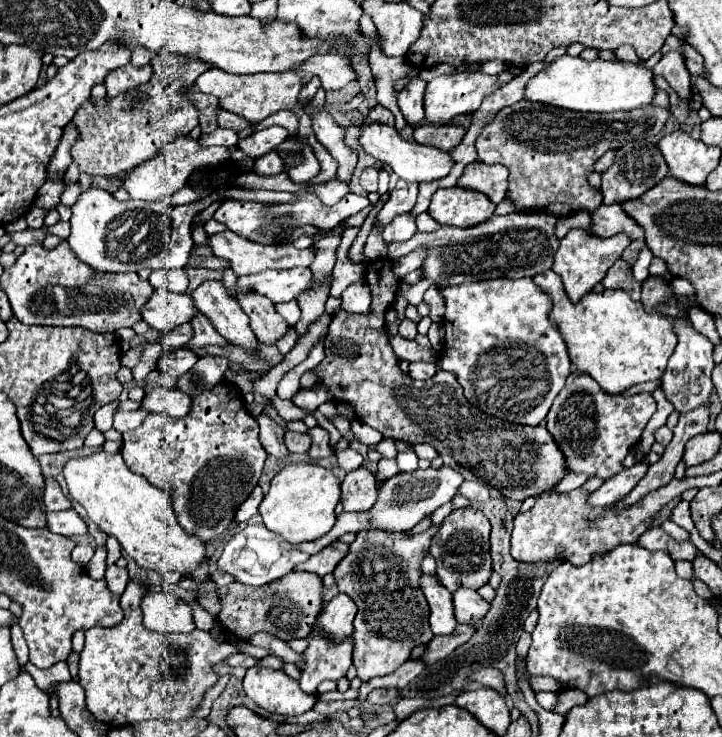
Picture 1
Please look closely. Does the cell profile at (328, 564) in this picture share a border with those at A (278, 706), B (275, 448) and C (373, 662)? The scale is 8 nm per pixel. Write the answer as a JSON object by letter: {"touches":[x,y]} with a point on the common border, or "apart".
{"A":"apart","B":"apart","C":{"touches":[341,559]}}

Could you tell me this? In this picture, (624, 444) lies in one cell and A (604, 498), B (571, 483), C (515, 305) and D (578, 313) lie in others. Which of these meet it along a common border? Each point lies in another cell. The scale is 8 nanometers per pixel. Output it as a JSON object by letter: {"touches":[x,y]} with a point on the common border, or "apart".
{"A":{"touches":[615,474]},"B":{"touches":[580,472]},"C":{"touches":[549,409]},"D":{"touches":[596,381]}}

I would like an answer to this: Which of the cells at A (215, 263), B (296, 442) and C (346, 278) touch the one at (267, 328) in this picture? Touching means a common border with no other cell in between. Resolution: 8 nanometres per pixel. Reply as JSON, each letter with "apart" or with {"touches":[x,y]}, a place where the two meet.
{"A":"apart","B":"apart","C":"apart"}

